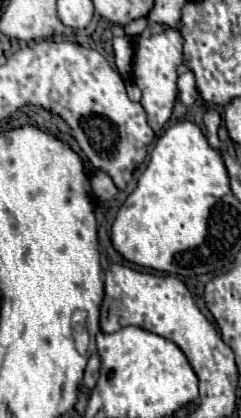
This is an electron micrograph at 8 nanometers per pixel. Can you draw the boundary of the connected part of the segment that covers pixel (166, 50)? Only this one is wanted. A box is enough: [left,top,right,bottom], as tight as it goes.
[133,24,183,134]

